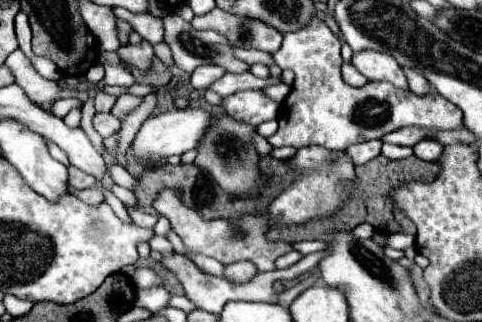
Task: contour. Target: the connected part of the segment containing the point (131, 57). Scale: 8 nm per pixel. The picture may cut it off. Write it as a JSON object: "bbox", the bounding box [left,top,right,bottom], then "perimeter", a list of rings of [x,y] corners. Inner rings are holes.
{"bbox":[117,40,153,72],"perimeter":[[[141,40],[141,44],[137,46],[123,46],[117,50],[117,54],[121,56],[121,60],[129,66],[129,68],[137,68],[141,72],[147,72],[151,68],[151,56],[153,56],[153,46],[147,40]]]}

